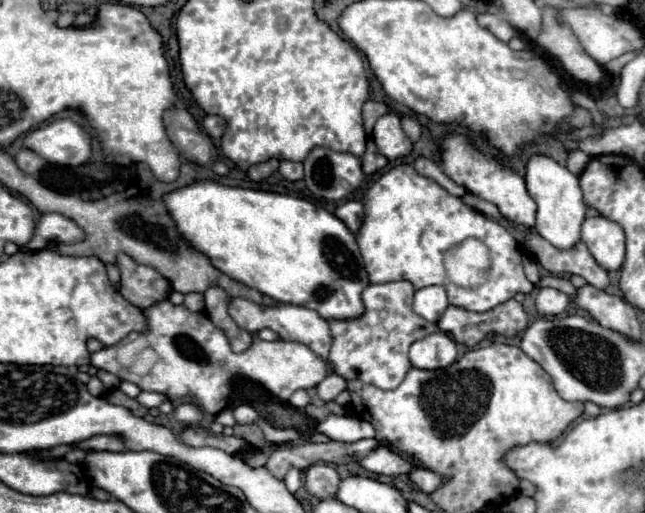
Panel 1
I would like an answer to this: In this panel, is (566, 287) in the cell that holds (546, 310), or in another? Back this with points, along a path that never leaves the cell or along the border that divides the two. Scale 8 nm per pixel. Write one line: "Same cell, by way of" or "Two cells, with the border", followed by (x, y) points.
Two cells, with the border (536, 289), (542, 287), (553, 287), (554, 289), (558, 289), (558, 291), (565, 293), (566, 295), (568, 295), (568, 297), (571, 297), (572, 299)

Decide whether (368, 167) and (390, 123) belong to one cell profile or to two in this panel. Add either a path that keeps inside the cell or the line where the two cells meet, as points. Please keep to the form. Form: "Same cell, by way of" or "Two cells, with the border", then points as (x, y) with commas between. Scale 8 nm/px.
Two cells, with the border (370, 137), (373, 138), (374, 143), (376, 144), (377, 152), (380, 153), (380, 155), (384, 155), (384, 157), (387, 157), (389, 159), (390, 165)

